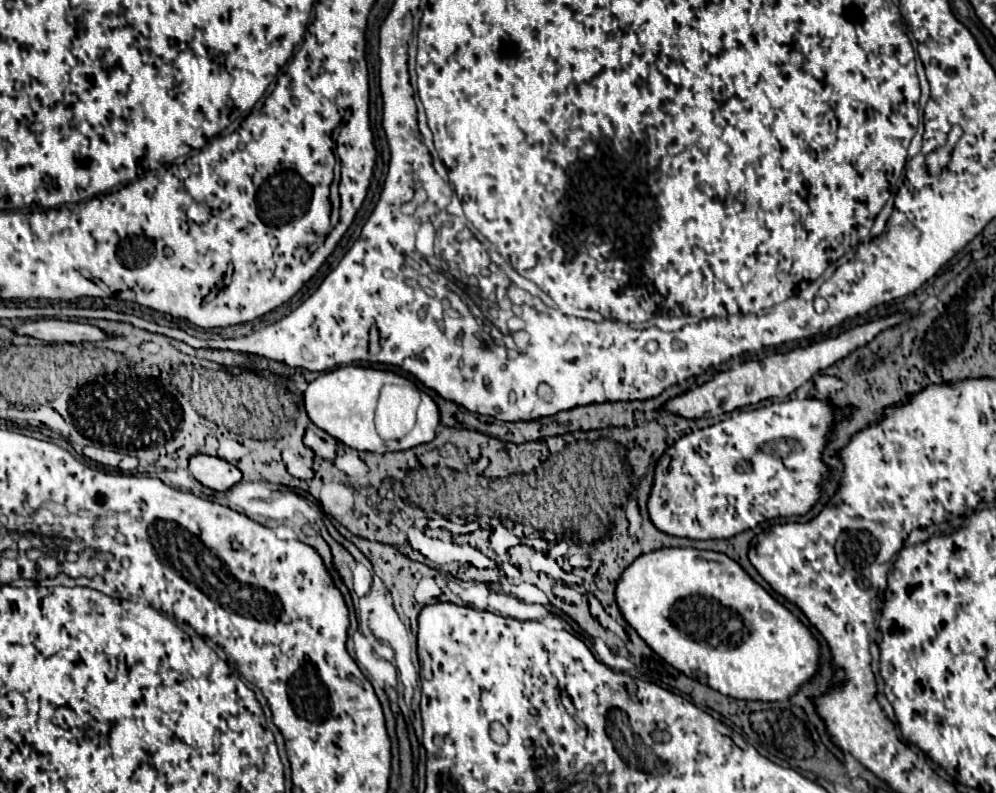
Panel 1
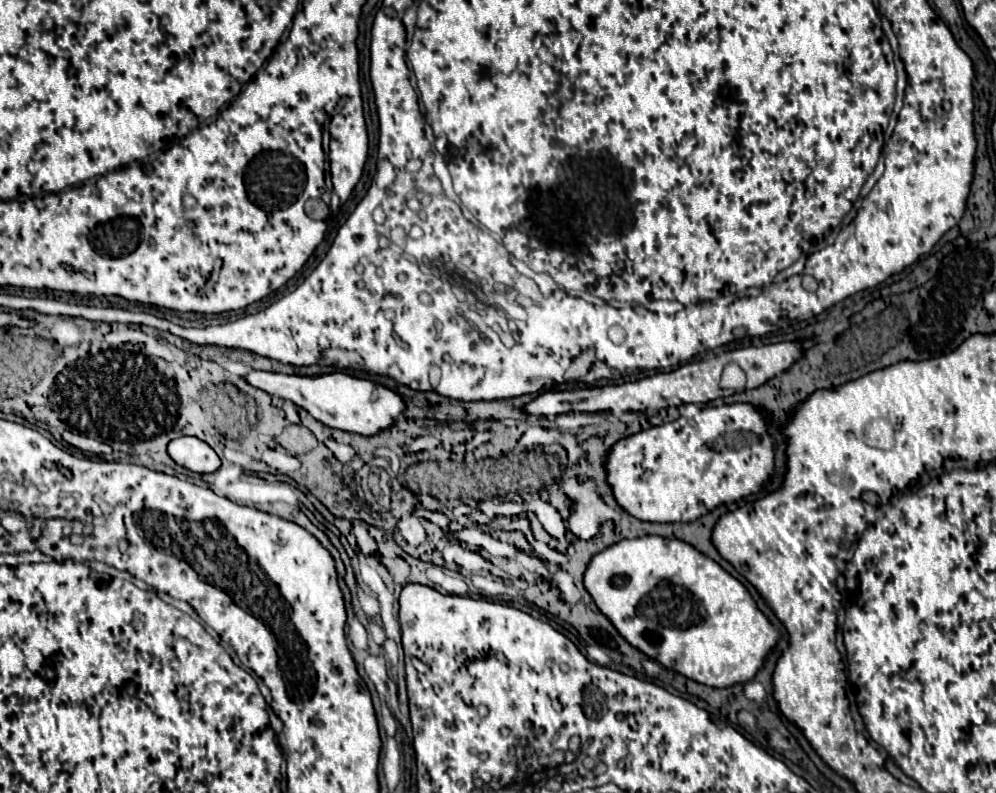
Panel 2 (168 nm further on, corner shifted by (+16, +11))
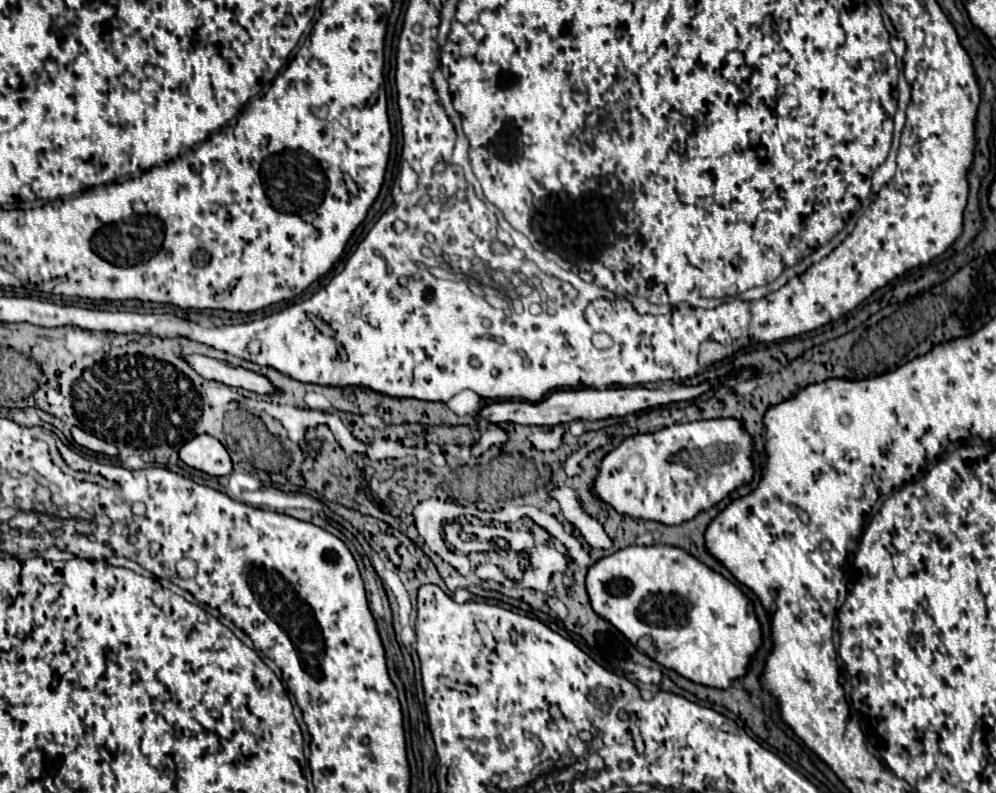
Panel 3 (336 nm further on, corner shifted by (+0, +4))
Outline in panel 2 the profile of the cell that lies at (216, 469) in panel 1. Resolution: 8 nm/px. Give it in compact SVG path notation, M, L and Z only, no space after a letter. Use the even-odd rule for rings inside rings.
M178 437L170 441L168 455L176 461L176 465L194 473L214 473L220 467L220 457L198 437Z

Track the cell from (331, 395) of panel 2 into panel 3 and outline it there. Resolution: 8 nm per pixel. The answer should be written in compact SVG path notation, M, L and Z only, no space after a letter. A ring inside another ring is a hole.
M184 354L182 358L206 380L222 382L222 384L234 386L234 388L252 390L258 394L270 394L274 390L274 386L264 376L244 370L244 368L236 368L228 362L214 360L214 358L202 356L202 354Z

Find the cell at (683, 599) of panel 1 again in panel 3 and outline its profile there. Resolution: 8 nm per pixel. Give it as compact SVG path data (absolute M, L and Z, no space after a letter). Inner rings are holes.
M628 546L604 556L588 568L586 590L592 610L618 628L630 644L636 644L642 636L650 636L654 644L654 654L650 654L650 658L696 684L728 688L746 674L748 662L762 644L752 602L742 590L676 546Z

